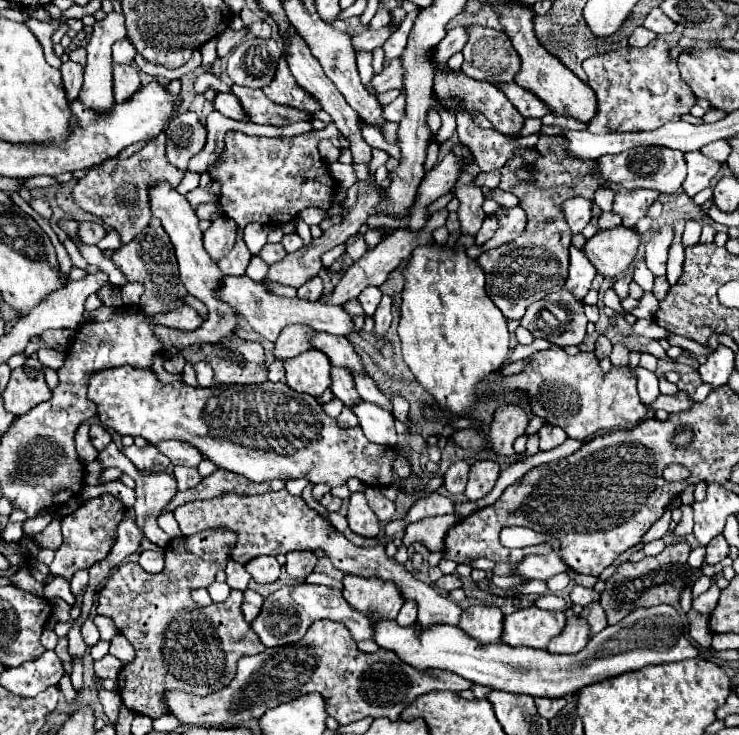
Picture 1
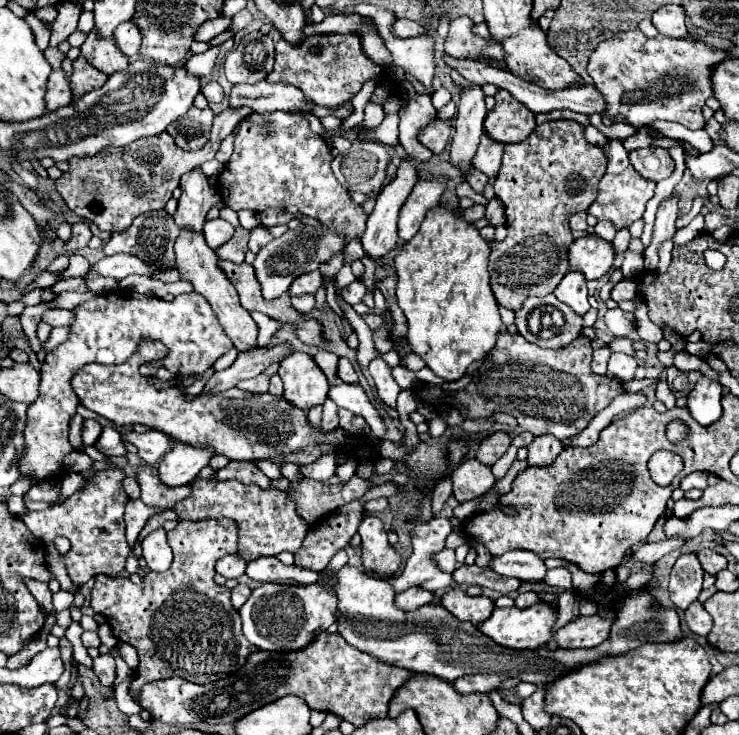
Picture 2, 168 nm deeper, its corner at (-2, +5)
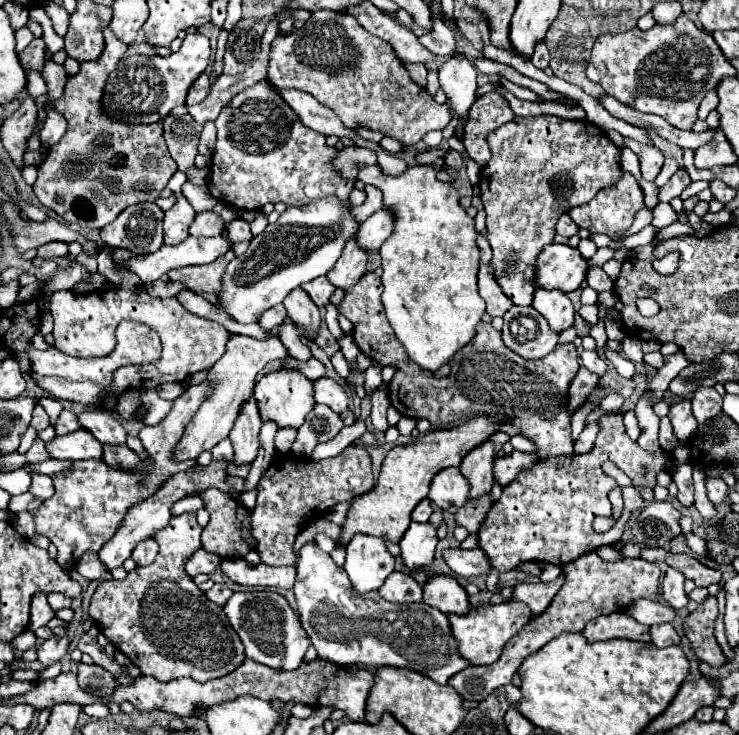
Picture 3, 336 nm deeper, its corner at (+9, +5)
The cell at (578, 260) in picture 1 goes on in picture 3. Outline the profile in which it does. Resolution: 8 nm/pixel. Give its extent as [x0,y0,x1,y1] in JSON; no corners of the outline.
[533,289,575,331]

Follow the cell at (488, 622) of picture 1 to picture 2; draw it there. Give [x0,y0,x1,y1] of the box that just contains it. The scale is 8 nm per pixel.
[440,589,494,625]

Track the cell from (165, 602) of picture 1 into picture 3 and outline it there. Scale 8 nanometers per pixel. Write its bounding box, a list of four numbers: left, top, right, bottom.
[89,513,245,681]

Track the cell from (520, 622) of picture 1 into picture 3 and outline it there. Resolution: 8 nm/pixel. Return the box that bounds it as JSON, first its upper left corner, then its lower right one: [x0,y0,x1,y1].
[449,601,531,665]

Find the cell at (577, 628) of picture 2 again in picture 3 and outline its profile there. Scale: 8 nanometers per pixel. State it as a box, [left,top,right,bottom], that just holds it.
[581,613,649,643]

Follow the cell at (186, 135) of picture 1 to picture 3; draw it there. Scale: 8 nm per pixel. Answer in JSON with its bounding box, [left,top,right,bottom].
[163,115,201,173]

